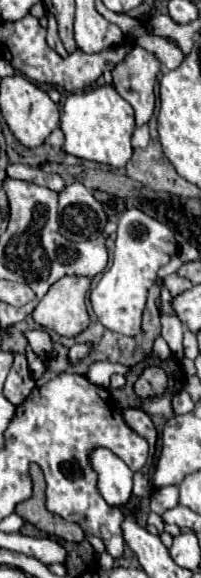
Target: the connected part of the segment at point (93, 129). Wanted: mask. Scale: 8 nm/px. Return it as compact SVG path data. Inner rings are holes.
M105 83L91 91L69 95L63 111L61 131L65 133L65 153L113 167L123 167L131 159L131 133L135 129L135 113L131 111L131 105L123 97L119 97L113 85Z

